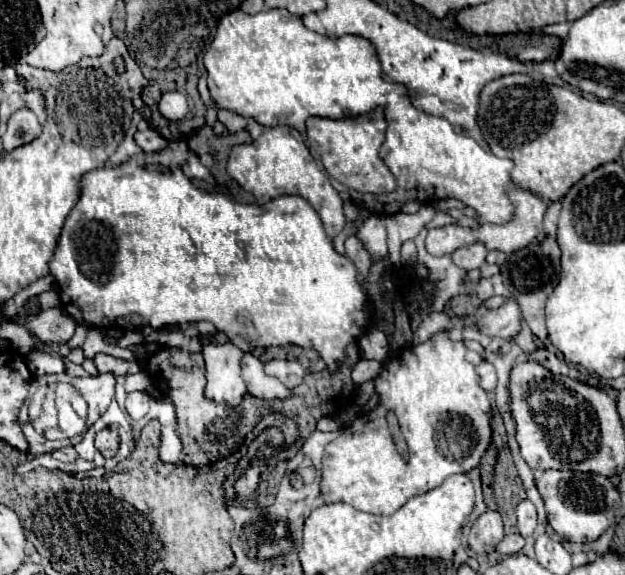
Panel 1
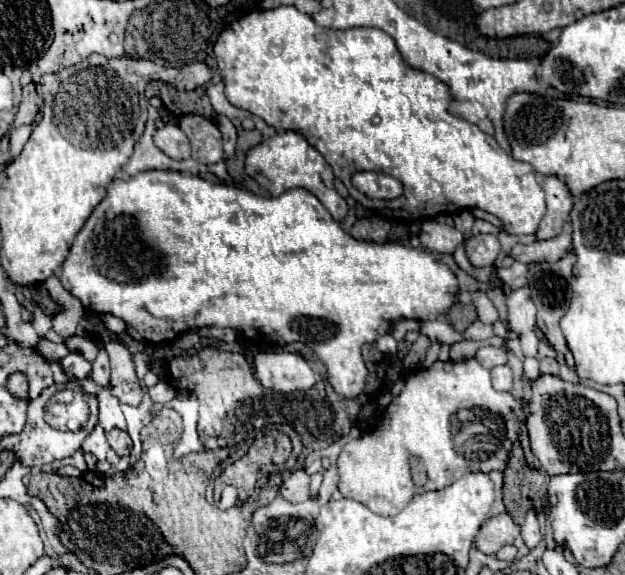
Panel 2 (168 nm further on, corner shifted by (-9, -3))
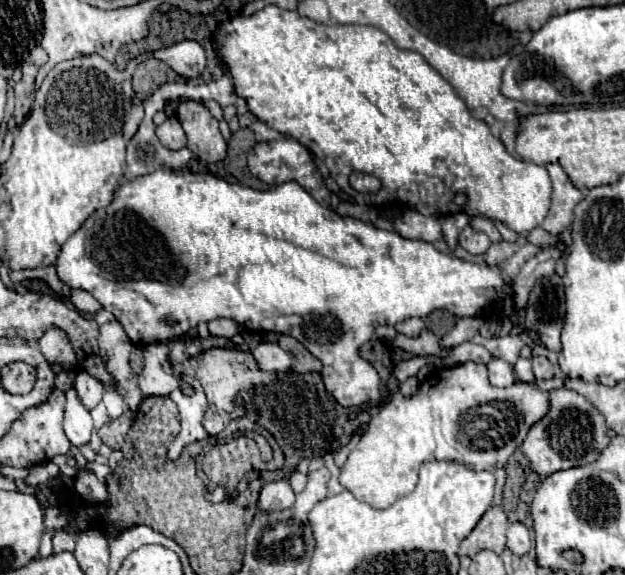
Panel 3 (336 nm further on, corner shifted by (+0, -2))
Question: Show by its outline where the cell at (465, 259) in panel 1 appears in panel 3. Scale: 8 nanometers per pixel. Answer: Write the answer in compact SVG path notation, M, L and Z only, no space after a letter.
M466 226L460 232L460 246L464 246L470 254L484 254L488 250L488 246L492 244L490 238L484 232L476 232L472 230L472 226Z

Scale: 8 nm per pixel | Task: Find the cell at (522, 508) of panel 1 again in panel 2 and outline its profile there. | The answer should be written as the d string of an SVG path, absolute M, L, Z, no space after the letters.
M531 509L525 517L525 523L521 525L521 535L525 539L525 545L529 549L537 547L537 543L541 541L541 531L539 531L539 521L537 521L537 513Z

